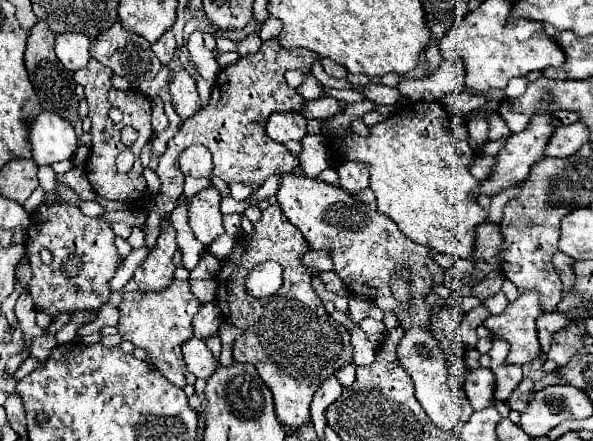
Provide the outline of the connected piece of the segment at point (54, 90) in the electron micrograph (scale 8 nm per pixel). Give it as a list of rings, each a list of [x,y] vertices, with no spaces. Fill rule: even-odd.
[[[38,22],[32,28],[32,34],[28,34],[28,48],[24,54],[24,62],[26,62],[26,70],[30,74],[30,82],[34,86],[36,96],[40,98],[40,106],[46,112],[54,112],[60,118],[68,120],[70,124],[74,124],[74,130],[78,134],[82,134],[82,122],[78,122],[78,98],[76,98],[76,82],[72,78],[72,72],[68,72],[60,60],[54,54],[54,34],[50,32],[50,28],[44,22]]]

